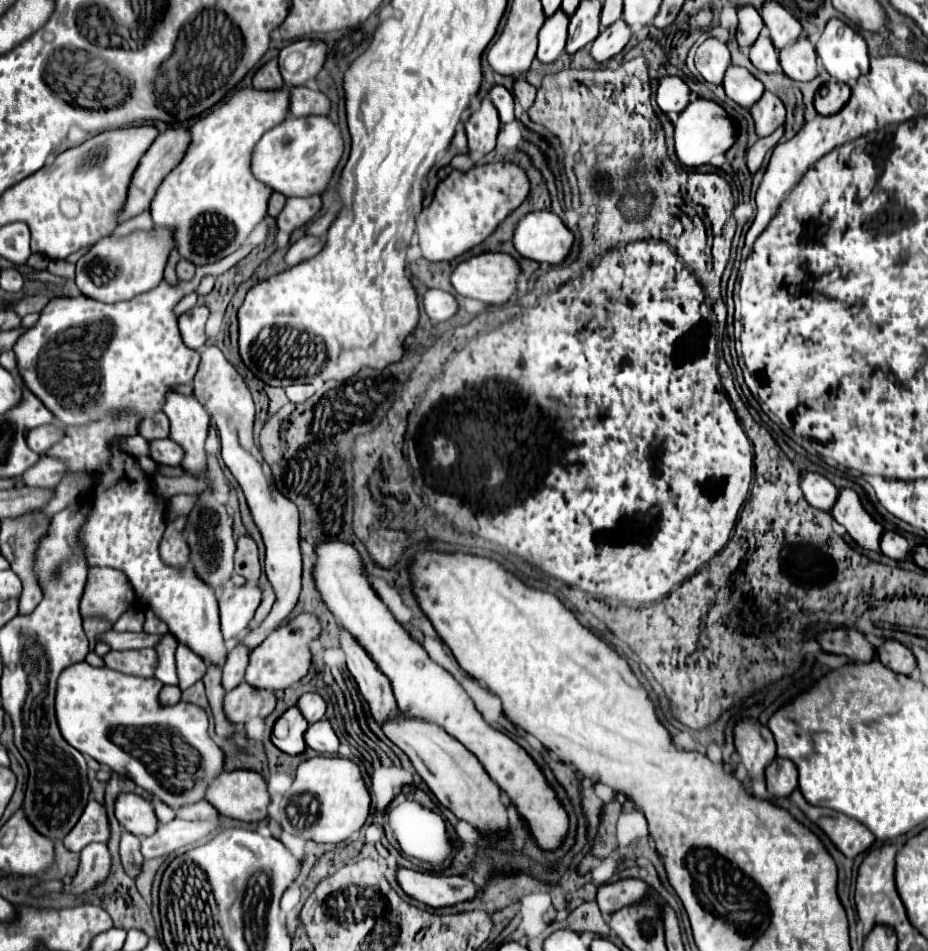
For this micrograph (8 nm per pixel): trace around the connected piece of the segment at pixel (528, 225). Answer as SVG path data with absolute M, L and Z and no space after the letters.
M531 211L519 219L513 231L513 247L521 257L559 265L573 243L571 231L551 211Z

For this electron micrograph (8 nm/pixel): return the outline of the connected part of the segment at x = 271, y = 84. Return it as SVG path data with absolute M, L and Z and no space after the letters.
M277 59L265 63L253 77L253 87L259 89L259 91L271 91L271 89L281 89L285 83L283 83L283 77L279 73L279 67L277 67Z

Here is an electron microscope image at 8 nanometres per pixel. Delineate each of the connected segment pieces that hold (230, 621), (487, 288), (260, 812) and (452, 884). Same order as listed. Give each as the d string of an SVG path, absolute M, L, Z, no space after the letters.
M229 587L219 597L221 633L223 639L237 637L253 619L255 609L261 603L259 587Z
M481 253L461 261L451 273L451 285L461 297L471 297L487 305L503 305L515 293L519 263L505 253Z
M247 769L221 771L207 787L205 801L209 801L221 815L259 821L267 815L269 793L263 775Z
M397 867L399 887L413 899L429 907L449 907L461 901L469 901L477 895L477 887L471 879L459 875L437 875L429 871L415 871L407 867Z

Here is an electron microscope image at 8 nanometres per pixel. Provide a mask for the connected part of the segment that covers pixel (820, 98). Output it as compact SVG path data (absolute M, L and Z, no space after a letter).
M829 81L825 83L817 93L815 93L815 109L819 115L835 115L837 111L841 111L845 107L845 103L849 101L849 85L845 83L837 83L837 81Z

